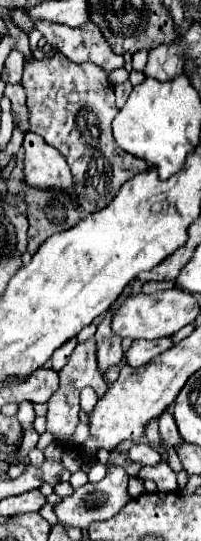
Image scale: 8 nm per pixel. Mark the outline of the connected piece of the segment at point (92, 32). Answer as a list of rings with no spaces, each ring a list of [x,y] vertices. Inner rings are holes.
[[[37,21],[35,29],[47,39],[47,43],[75,63],[95,63],[105,71],[123,67],[123,57],[115,55],[107,39],[95,23],[87,23],[79,29],[71,29],[61,23]]]

